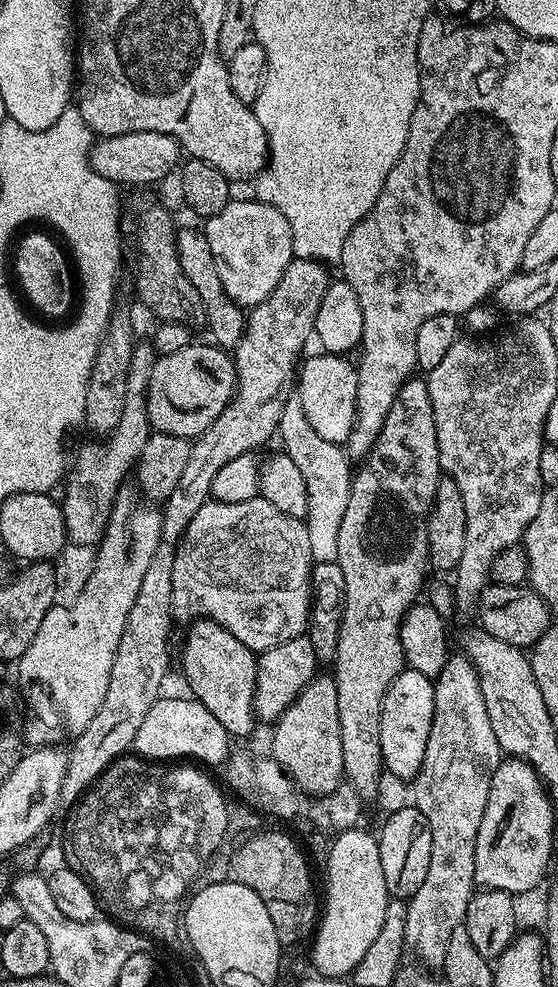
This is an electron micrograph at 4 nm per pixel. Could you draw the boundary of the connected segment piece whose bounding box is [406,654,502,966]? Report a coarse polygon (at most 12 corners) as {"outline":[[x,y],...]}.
{"outline":[[449,655],[414,787],[430,870],[407,939],[443,965],[472,901],[502,759],[479,676]]}

